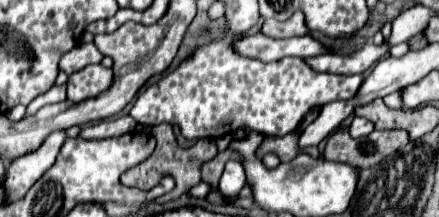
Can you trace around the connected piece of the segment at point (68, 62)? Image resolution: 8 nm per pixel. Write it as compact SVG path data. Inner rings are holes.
M76 44L76 48L72 48L70 52L66 52L60 58L60 70L64 70L68 76L82 70L88 64L100 64L104 56L100 54L100 50L94 44Z

